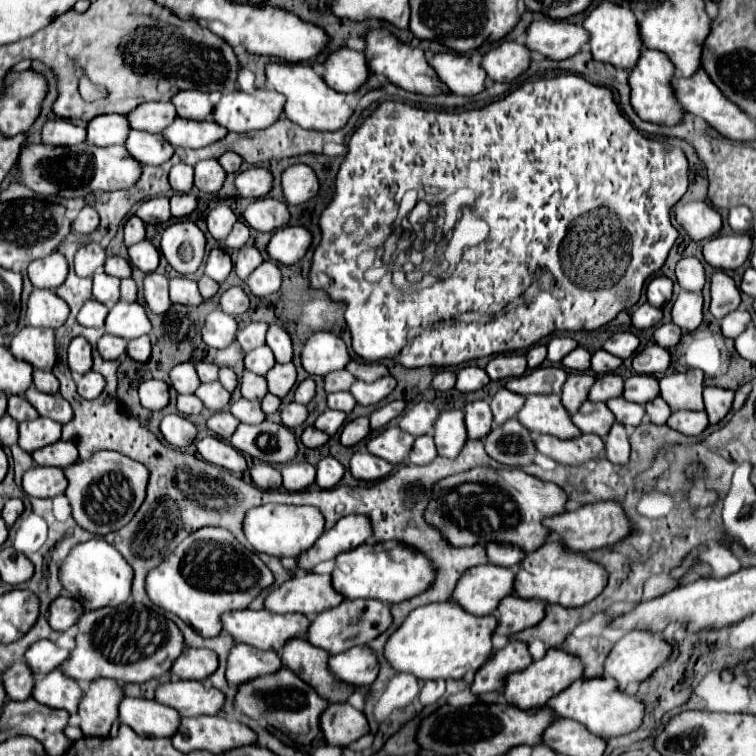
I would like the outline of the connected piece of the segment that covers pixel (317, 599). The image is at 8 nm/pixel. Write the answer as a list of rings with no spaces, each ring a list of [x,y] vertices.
[[[306,572],[284,582],[282,586],[272,588],[264,604],[266,610],[274,614],[300,612],[304,616],[314,616],[334,608],[342,600],[344,598],[332,588],[330,574]]]

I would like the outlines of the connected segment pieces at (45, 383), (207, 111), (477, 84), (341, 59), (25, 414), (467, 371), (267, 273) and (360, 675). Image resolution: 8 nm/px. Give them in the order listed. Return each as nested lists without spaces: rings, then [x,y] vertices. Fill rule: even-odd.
[[[34,370],[34,386],[38,392],[44,392],[44,394],[56,394],[60,388],[56,376],[48,370]]]
[[[184,90],[178,92],[172,102],[176,104],[178,116],[180,118],[188,118],[188,120],[206,120],[210,118],[214,104],[210,102],[206,92],[200,90]]]
[[[436,54],[430,64],[438,72],[440,80],[444,80],[444,84],[458,96],[476,96],[486,88],[484,68],[480,64],[470,62],[466,54]]]
[[[350,48],[336,50],[324,64],[326,74],[324,80],[330,88],[338,92],[356,92],[370,78],[370,68],[364,52],[356,52]]]
[[[10,396],[10,398],[8,398],[8,414],[10,414],[14,420],[18,420],[18,422],[38,418],[36,408],[34,408],[26,398],[20,398],[20,396]]]
[[[468,366],[468,368],[462,368],[462,370],[458,372],[456,388],[458,388],[460,392],[474,392],[474,390],[484,388],[488,382],[490,382],[490,378],[488,378],[488,374],[486,374],[482,368]]]
[[[266,260],[252,272],[252,276],[246,280],[246,284],[254,296],[274,294],[282,284],[280,268],[276,266],[274,260]]]
[[[354,646],[348,652],[330,656],[330,670],[338,680],[354,686],[370,686],[378,676],[378,656],[368,646]]]

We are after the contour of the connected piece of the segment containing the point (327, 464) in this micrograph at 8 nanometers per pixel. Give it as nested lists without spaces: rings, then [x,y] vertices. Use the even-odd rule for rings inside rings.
[[[332,456],[322,458],[316,468],[318,468],[316,484],[318,484],[322,490],[328,490],[328,488],[336,486],[336,484],[342,480],[342,476],[344,476],[344,466],[342,466],[336,458],[332,458]]]

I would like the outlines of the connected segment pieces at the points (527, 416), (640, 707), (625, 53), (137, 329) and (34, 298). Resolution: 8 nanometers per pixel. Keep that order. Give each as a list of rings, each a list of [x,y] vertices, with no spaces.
[[[556,394],[526,396],[526,404],[516,418],[530,432],[538,432],[538,434],[552,434],[556,438],[576,438],[582,434],[574,426],[570,414],[564,410]]]
[[[592,678],[592,680],[576,680],[572,686],[568,686],[564,692],[554,696],[548,706],[560,716],[560,718],[570,718],[580,724],[584,724],[592,734],[598,734],[602,738],[612,738],[612,736],[622,736],[630,734],[640,728],[644,714],[646,714],[646,704],[636,698],[626,694],[624,690],[618,688],[618,682],[612,678]]]
[[[602,2],[584,20],[584,28],[590,32],[590,46],[592,46],[592,56],[598,62],[612,64],[614,68],[622,70],[632,70],[640,58],[640,52],[644,48],[640,40],[640,26],[638,18],[630,8],[612,4],[612,2]]]
[[[118,302],[108,318],[106,318],[106,332],[112,336],[120,336],[124,340],[134,340],[144,336],[152,330],[152,324],[146,316],[146,310],[138,302]]]
[[[36,290],[28,298],[26,318],[36,328],[60,328],[70,314],[68,304],[52,290]]]

